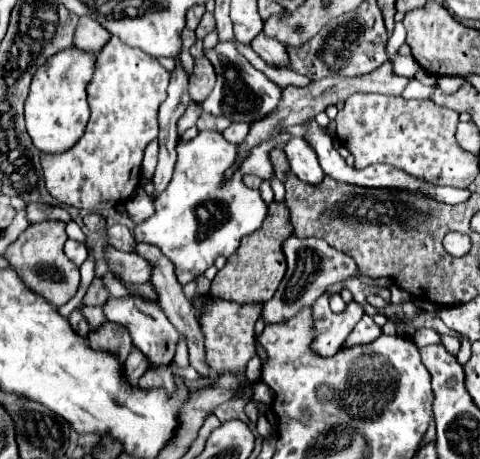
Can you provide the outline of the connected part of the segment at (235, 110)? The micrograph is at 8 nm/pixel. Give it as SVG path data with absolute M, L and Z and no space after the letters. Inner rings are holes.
M228 41L218 43L212 51L206 53L206 57L210 59L210 63L214 65L216 75L218 75L216 87L212 89L208 99L202 103L202 109L206 113L216 115L216 117L218 115L228 117L234 123L236 121L254 123L256 119L264 119L264 115L270 115L272 111L276 111L276 107L280 105L282 87L272 83L262 71L252 67L250 61L246 57L242 57L232 43L228 43Z

